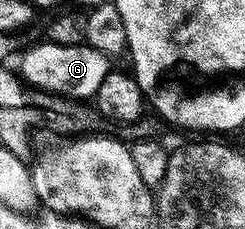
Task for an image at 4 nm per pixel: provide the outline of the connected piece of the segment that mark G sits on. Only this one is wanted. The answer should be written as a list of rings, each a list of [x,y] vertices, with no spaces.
[[[44,40],[42,44],[24,48],[18,58],[18,60],[20,59],[19,69],[17,68],[18,76],[28,86],[48,91],[52,95],[64,95],[63,93],[65,93],[69,97],[91,99],[94,98],[97,87],[101,87],[105,75],[109,75],[113,71],[112,58],[86,43],[55,45],[49,40]]]

